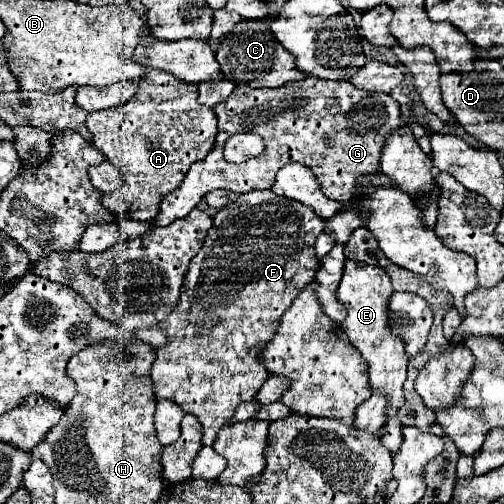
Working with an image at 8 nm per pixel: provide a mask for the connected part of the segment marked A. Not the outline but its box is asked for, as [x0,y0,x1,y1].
[86,69,216,223]

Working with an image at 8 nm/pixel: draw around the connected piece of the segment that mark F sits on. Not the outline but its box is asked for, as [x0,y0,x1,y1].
[152,189,324,445]

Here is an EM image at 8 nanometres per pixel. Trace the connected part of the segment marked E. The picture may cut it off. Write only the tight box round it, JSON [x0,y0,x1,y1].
[336,261,406,453]

